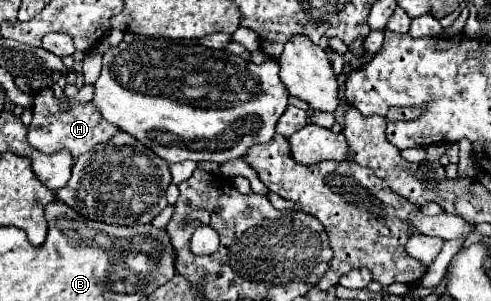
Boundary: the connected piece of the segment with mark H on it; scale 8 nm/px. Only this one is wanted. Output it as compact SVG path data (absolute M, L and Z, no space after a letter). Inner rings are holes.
M42 87L34 93L34 107L32 107L32 123L28 127L28 143L44 153L56 153L60 149L68 149L72 157L84 155L92 151L96 145L106 143L108 137L116 135L116 125L104 121L100 111L88 103L70 103L66 99L58 99L50 87ZM68 103L70 109L64 111L60 105Z

